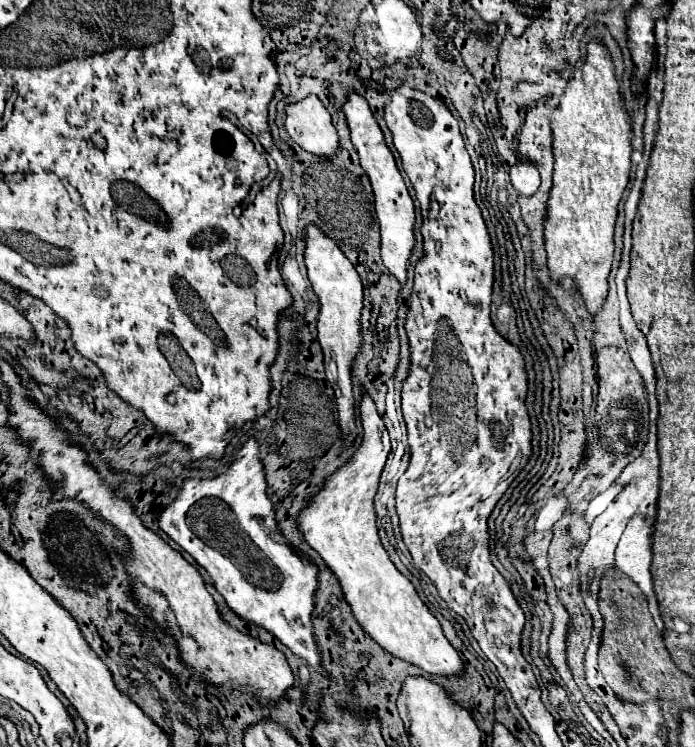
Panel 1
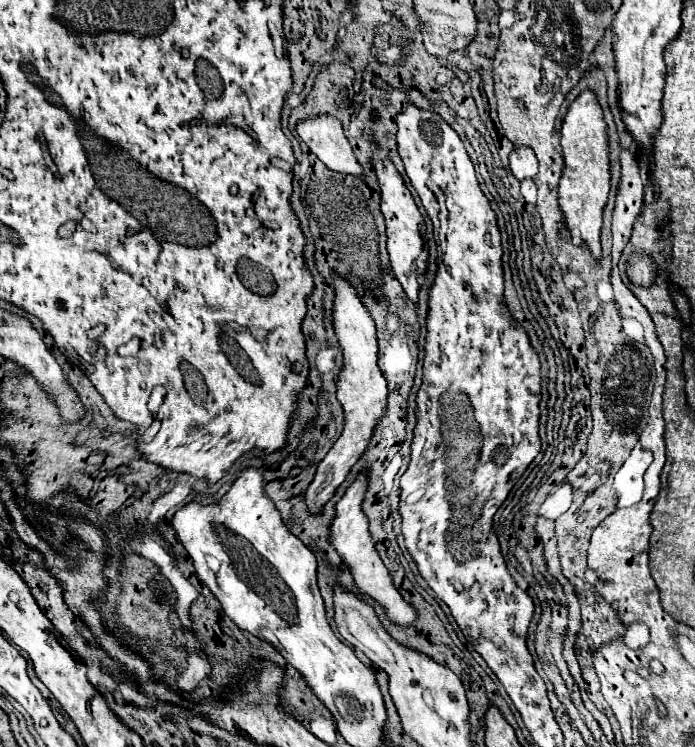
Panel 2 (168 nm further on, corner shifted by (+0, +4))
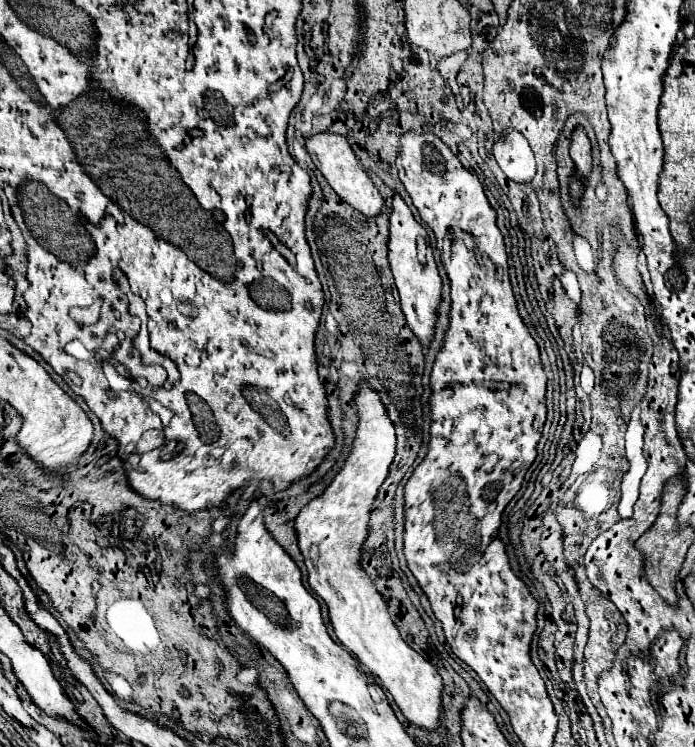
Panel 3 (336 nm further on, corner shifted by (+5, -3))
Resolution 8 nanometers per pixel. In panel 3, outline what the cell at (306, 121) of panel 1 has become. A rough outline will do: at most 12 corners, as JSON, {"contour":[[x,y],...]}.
{"contour":[[339,134],[305,148],[337,196],[367,218],[385,200]]}

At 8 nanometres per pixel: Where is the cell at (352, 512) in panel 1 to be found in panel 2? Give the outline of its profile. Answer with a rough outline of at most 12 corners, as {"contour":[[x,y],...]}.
{"contour":[[360,471],[330,523],[328,539],[356,587],[406,629],[418,609],[394,587],[362,501]]}

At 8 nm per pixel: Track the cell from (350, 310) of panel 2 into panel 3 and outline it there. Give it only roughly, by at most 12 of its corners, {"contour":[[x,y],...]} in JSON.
{"contour":[[367,382],[353,452],[299,512],[309,586],[407,720],[441,724],[441,676],[361,568],[395,428]]}

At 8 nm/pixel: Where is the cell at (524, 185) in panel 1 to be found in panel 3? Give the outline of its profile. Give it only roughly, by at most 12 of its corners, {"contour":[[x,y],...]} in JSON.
{"contour":[[507,128],[493,156],[507,178],[535,176],[533,152],[519,130]]}

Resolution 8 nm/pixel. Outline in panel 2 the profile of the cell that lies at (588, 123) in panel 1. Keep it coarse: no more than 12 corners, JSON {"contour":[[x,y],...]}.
{"contour":[[598,97],[568,107],[558,203],[602,257],[610,143]]}

